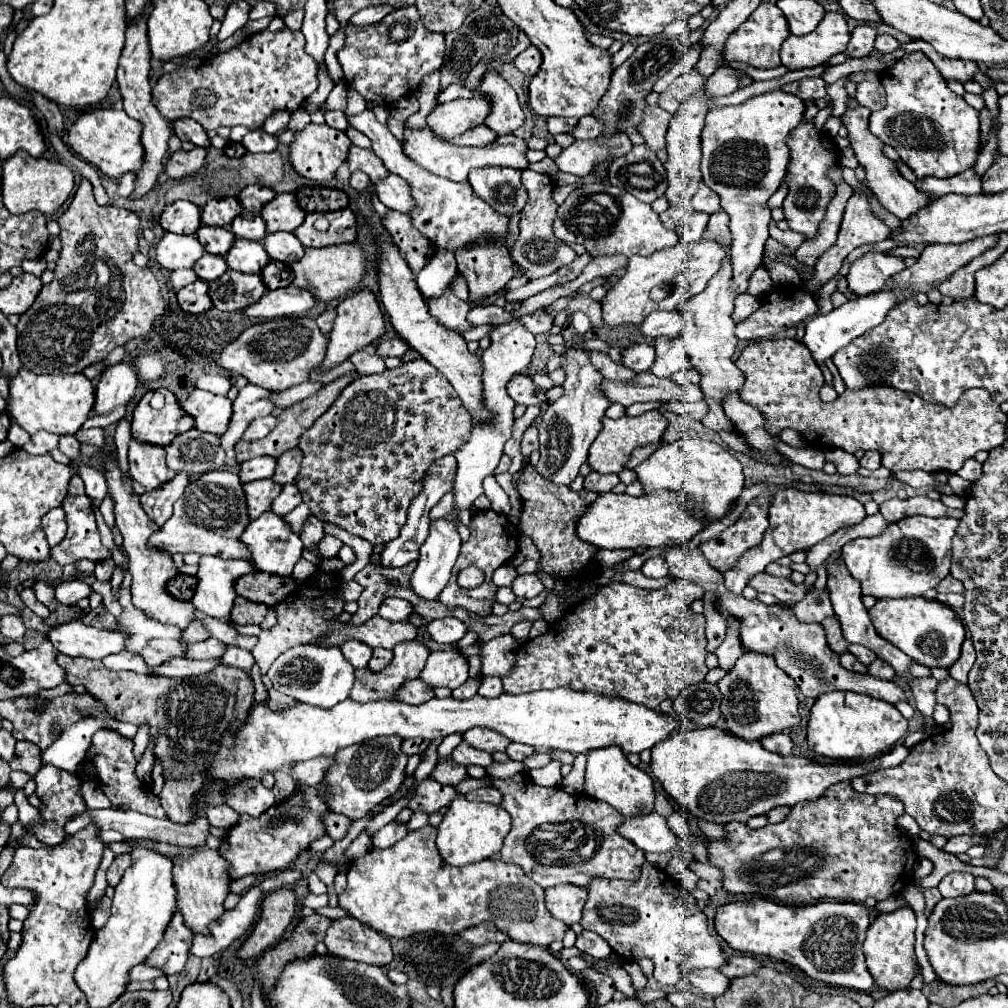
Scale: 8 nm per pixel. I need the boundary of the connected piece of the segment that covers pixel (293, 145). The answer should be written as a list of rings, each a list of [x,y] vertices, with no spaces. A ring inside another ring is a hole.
[[[308,124],[304,130],[296,132],[294,140],[290,142],[290,164],[294,168],[296,174],[300,174],[302,178],[308,178],[308,180],[314,180],[314,182],[328,182],[334,178],[334,172],[336,168],[340,166],[340,162],[346,160],[348,156],[348,150],[350,150],[350,138],[340,132],[340,130],[334,130],[326,124]]]

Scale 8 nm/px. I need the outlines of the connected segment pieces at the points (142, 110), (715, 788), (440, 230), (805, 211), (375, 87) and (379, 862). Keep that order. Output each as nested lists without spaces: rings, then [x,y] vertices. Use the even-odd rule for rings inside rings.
[[[148,4],[144,16],[128,26],[126,44],[124,44],[124,50],[122,50],[122,56],[120,56],[120,66],[118,66],[118,86],[120,86],[122,100],[124,100],[124,112],[130,118],[134,118],[134,120],[138,120],[142,124],[140,142],[144,146],[144,164],[136,170],[136,188],[130,194],[132,200],[142,198],[146,192],[150,192],[154,188],[154,184],[158,180],[158,174],[162,172],[162,158],[166,156],[168,138],[170,138],[168,120],[164,120],[162,114],[152,104],[152,86],[150,86],[150,80],[148,80],[148,74],[150,74],[150,50],[148,50],[146,18],[148,18],[150,10],[152,10],[152,6]]]
[[[720,728],[680,730],[652,748],[650,768],[662,788],[690,814],[706,822],[746,822],[752,816],[768,814],[776,806],[794,806],[820,798],[828,786],[864,776],[880,768],[894,768],[904,762],[908,748],[896,744],[890,752],[860,764],[822,766],[806,758],[780,758],[762,748],[760,742],[744,742]]]
[[[364,110],[354,116],[346,116],[348,124],[370,138],[372,152],[384,162],[386,170],[392,174],[398,174],[410,184],[414,208],[410,212],[412,226],[420,230],[436,248],[442,250],[462,250],[474,244],[482,242],[504,242],[508,236],[508,216],[492,210],[482,198],[478,198],[470,186],[470,182],[452,182],[448,178],[436,176],[432,172],[426,172],[422,166],[418,166],[414,160],[410,160],[400,142],[392,136],[392,132],[376,120],[376,116],[370,110]]]
[[[802,120],[790,132],[788,148],[790,148],[790,164],[784,178],[788,186],[788,194],[782,204],[784,218],[794,232],[802,232],[806,238],[814,238],[818,234],[818,224],[826,214],[826,204],[836,194],[836,186],[828,180],[826,174],[836,164],[834,158],[838,148],[824,130],[816,130],[814,122],[806,122],[806,120]]]
[[[404,6],[376,24],[354,26],[348,22],[344,26],[344,48],[338,50],[336,58],[344,70],[348,86],[360,92],[366,100],[392,106],[402,96],[416,92],[422,76],[442,66],[444,36],[424,28],[416,6]]]
[[[424,826],[420,830],[408,832],[400,842],[394,846],[380,850],[372,848],[364,856],[356,858],[348,868],[348,886],[344,894],[340,894],[340,906],[362,924],[370,926],[372,930],[394,936],[394,938],[408,938],[416,932],[440,932],[440,934],[458,934],[468,926],[476,926],[480,922],[494,922],[498,930],[508,934],[510,940],[534,946],[550,946],[556,940],[562,940],[568,926],[552,916],[544,906],[544,890],[536,886],[530,878],[520,874],[518,866],[500,862],[498,858],[488,858],[480,864],[452,868],[440,862],[436,852],[436,828]]]

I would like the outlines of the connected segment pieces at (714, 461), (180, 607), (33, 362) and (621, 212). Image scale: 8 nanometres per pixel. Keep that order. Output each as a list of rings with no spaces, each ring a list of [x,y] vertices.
[[[684,436],[672,444],[664,444],[648,460],[636,466],[634,472],[644,486],[644,492],[648,494],[658,488],[688,492],[688,504],[698,506],[708,522],[726,516],[726,512],[734,506],[732,502],[740,496],[744,488],[742,464],[728,450],[704,438]]]
[[[110,452],[108,458],[102,462],[104,466],[104,476],[106,476],[106,484],[108,484],[108,494],[114,500],[114,518],[116,518],[116,528],[120,530],[122,538],[124,538],[124,550],[128,552],[130,558],[130,574],[132,574],[132,602],[140,608],[146,610],[148,618],[154,618],[158,622],[168,622],[174,626],[180,626],[182,630],[194,620],[194,606],[192,602],[180,602],[176,598],[172,598],[166,590],[164,590],[164,582],[168,582],[168,578],[174,578],[176,566],[170,558],[170,554],[154,554],[156,550],[148,550],[146,540],[148,534],[152,534],[152,530],[158,530],[156,524],[144,514],[138,496],[134,496],[134,488],[132,488],[132,480],[130,474],[122,472],[116,452]]]
[[[82,178],[68,210],[58,218],[58,224],[60,224],[60,240],[62,240],[62,252],[60,252],[60,260],[58,260],[58,266],[54,270],[54,280],[46,286],[42,286],[38,298],[34,300],[34,304],[20,316],[20,322],[16,326],[18,330],[18,354],[20,354],[20,360],[22,364],[36,372],[36,374],[76,374],[76,372],[82,372],[86,366],[90,364],[96,364],[100,360],[104,360],[108,356],[108,352],[112,352],[116,346],[122,346],[126,344],[128,340],[132,338],[138,338],[138,336],[144,336],[152,330],[152,322],[154,318],[158,318],[160,314],[164,314],[166,310],[166,302],[160,294],[160,286],[152,274],[150,268],[138,268],[134,262],[132,262],[132,254],[138,250],[138,232],[140,232],[140,220],[134,212],[130,210],[124,210],[124,208],[114,208],[114,206],[98,206],[94,202],[94,194],[92,194],[92,184]]]
[[[582,184],[580,188],[572,190],[556,210],[556,218],[552,222],[554,236],[562,242],[582,244],[590,256],[606,254],[622,254],[628,258],[634,254],[648,256],[656,250],[680,244],[680,236],[674,230],[664,230],[664,226],[660,226],[658,214],[648,204],[640,202],[628,192],[614,192],[610,188],[606,188],[606,192],[602,194],[608,194],[612,200],[608,208],[592,200],[588,184]]]

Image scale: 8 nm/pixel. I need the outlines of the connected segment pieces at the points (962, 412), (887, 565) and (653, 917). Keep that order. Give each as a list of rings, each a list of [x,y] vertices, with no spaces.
[[[780,338],[780,340],[764,340],[764,342],[750,342],[740,358],[736,360],[736,366],[744,372],[744,386],[738,390],[740,398],[750,404],[750,406],[756,406],[762,414],[764,414],[764,420],[766,420],[766,426],[768,426],[768,432],[770,434],[780,434],[784,428],[794,428],[798,430],[804,438],[806,438],[806,444],[812,446],[812,448],[820,448],[820,450],[826,450],[826,448],[832,448],[832,446],[838,446],[850,454],[854,454],[856,450],[876,450],[882,454],[882,466],[886,466],[890,472],[900,472],[900,470],[924,470],[924,472],[958,472],[962,468],[962,464],[972,458],[978,450],[992,450],[996,446],[1000,446],[1004,440],[1006,440],[1006,414],[1000,410],[1000,406],[990,398],[988,390],[984,388],[970,388],[966,390],[962,396],[960,396],[960,402],[954,406],[954,408],[946,408],[946,406],[940,406],[940,404],[932,404],[932,402],[924,402],[920,396],[916,394],[904,394],[902,390],[892,390],[890,386],[872,386],[868,390],[846,390],[842,396],[836,398],[836,402],[822,402],[818,392],[824,384],[824,376],[822,376],[822,370],[816,366],[816,362],[812,362],[812,356],[808,354],[808,348],[800,342],[800,340],[794,340],[794,338]]]
[[[908,516],[886,526],[884,534],[874,538],[856,538],[842,546],[842,560],[850,574],[860,580],[862,594],[874,598],[924,596],[926,590],[950,574],[950,540],[958,526],[956,518]]]
[[[644,862],[638,880],[594,878],[586,890],[588,900],[582,910],[582,928],[602,936],[624,960],[650,958],[654,962],[654,978],[662,986],[674,986],[682,980],[682,960],[688,960],[694,968],[718,968],[724,964],[724,954],[718,940],[708,932],[704,912],[698,910],[696,900],[688,892],[686,904],[672,894],[680,890],[664,870]]]

